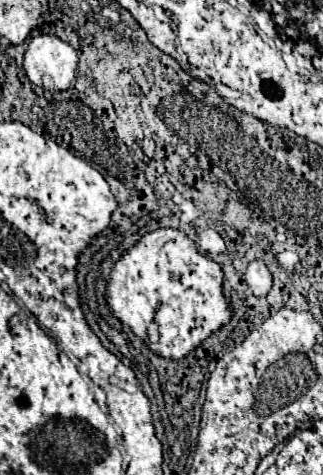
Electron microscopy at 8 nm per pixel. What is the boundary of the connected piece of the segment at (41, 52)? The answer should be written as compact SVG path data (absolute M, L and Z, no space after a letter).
M38 34L30 40L24 54L24 70L32 84L62 92L76 84L78 54L76 50L52 34Z

